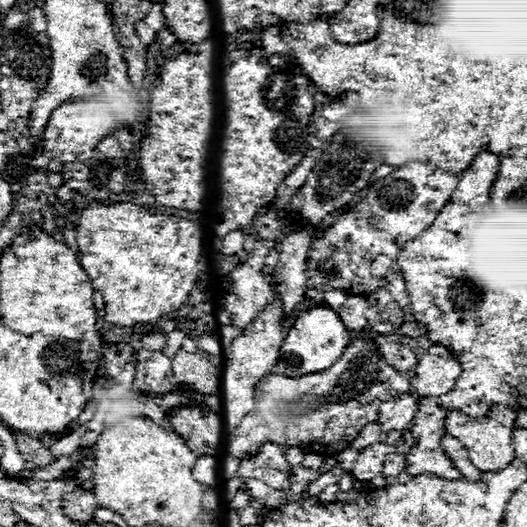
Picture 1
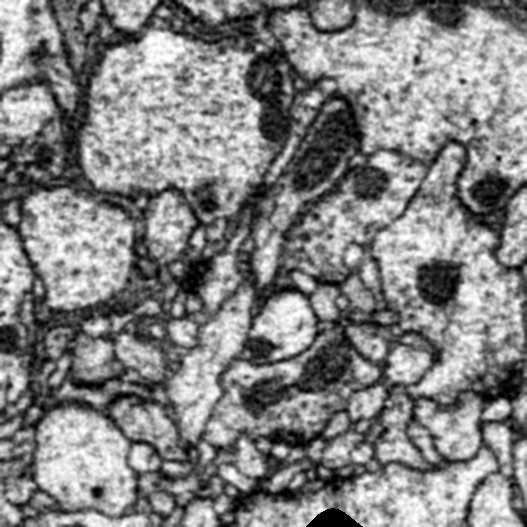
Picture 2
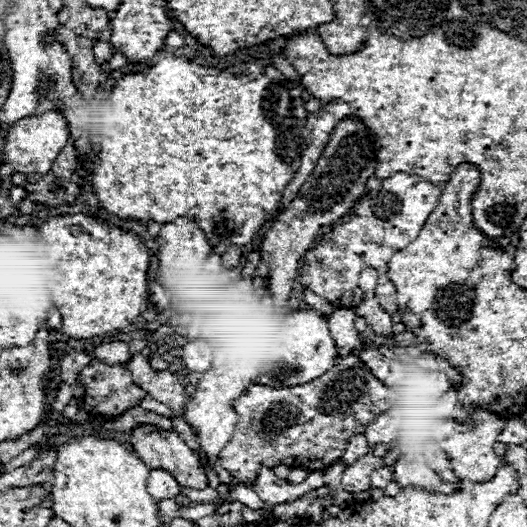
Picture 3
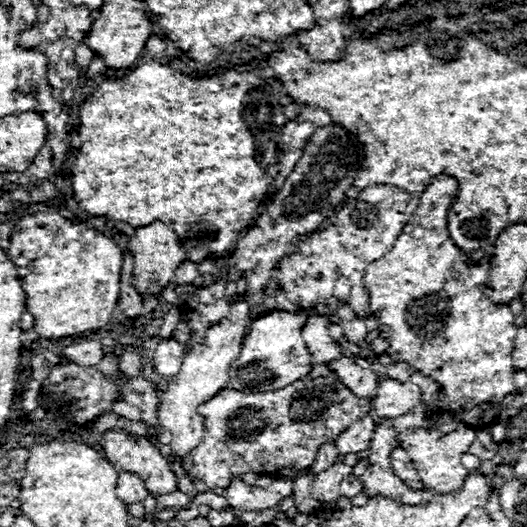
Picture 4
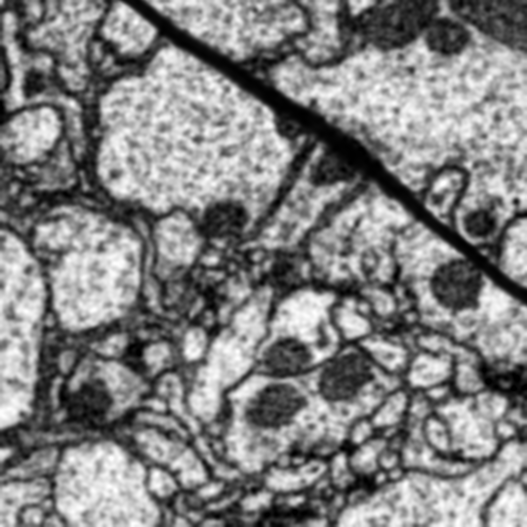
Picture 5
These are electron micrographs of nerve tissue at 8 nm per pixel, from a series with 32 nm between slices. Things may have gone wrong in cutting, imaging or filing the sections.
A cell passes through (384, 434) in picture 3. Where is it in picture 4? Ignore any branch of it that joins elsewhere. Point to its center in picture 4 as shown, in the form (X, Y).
(357, 439)

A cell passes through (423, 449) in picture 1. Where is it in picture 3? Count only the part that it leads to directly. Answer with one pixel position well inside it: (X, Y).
(412, 470)

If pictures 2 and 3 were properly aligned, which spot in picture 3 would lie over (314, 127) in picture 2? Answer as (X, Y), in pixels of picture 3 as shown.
(327, 151)

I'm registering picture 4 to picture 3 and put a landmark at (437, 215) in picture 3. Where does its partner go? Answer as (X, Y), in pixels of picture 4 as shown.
(413, 226)

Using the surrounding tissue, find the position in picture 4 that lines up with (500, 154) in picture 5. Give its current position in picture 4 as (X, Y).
(493, 165)

